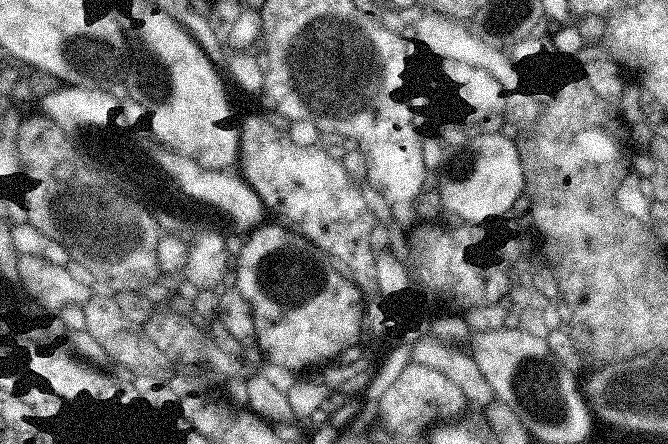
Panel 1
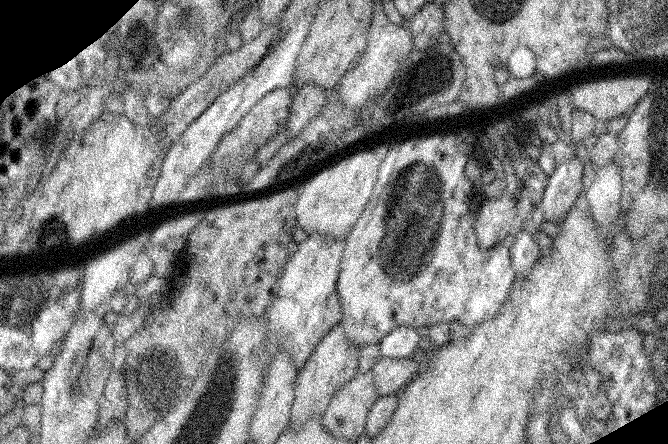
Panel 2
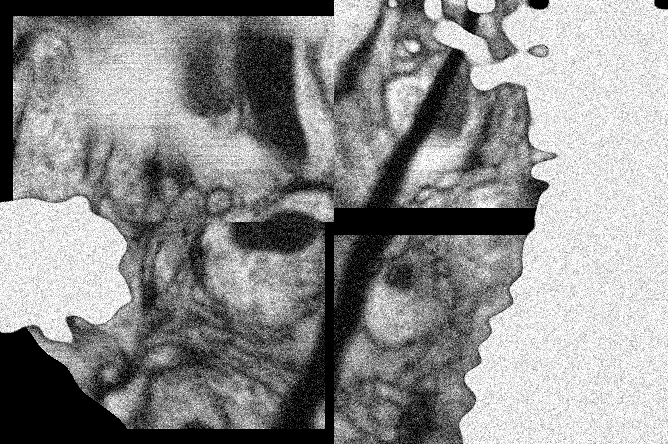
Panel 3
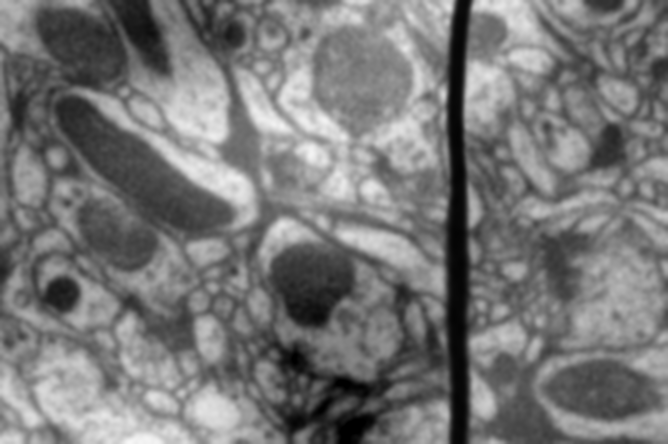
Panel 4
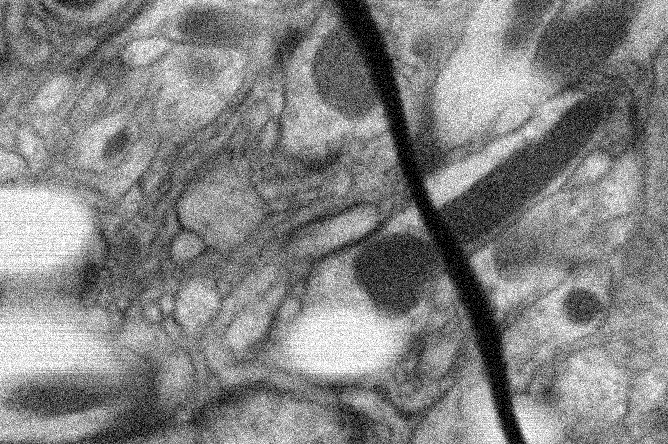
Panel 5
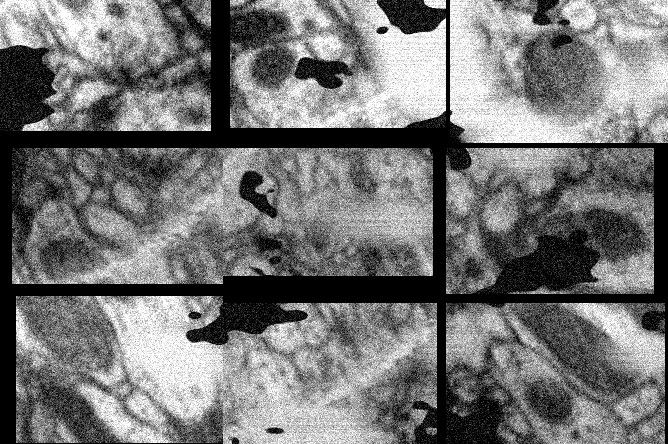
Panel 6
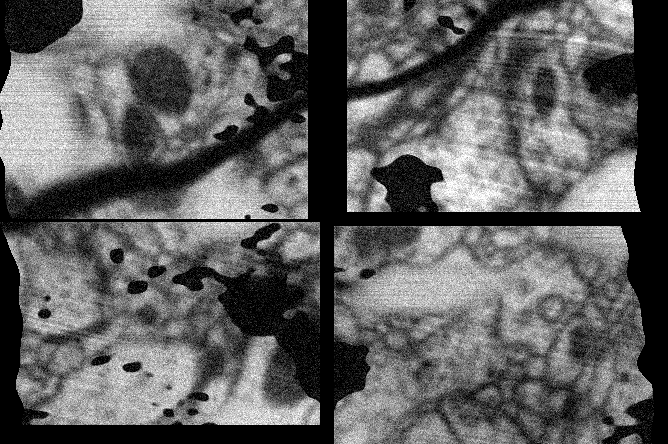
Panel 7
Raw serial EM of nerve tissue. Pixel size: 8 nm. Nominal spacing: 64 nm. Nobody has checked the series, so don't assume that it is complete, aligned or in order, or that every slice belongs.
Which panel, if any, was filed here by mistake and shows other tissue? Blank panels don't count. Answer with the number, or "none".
2

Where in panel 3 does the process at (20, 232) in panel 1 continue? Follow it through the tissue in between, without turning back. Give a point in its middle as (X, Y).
(88, 43)

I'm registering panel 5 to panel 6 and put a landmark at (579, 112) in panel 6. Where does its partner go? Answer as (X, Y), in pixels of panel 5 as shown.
(336, 99)

